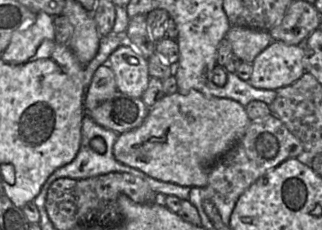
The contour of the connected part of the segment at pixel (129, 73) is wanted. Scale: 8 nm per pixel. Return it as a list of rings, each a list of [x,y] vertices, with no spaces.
[[[124,43],[110,54],[107,64],[114,72],[117,90],[141,98],[150,79],[148,60],[130,44]]]

